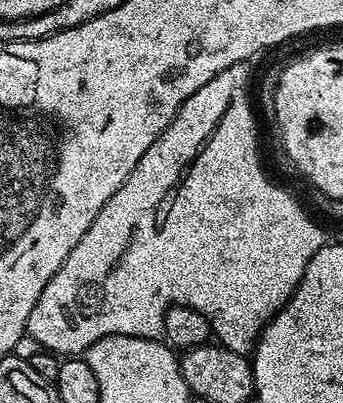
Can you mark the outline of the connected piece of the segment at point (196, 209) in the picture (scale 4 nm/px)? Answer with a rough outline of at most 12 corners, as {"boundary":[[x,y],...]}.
{"boundary":[[241,61],[40,291],[55,355],[187,305],[251,352],[326,233],[262,170]]}

